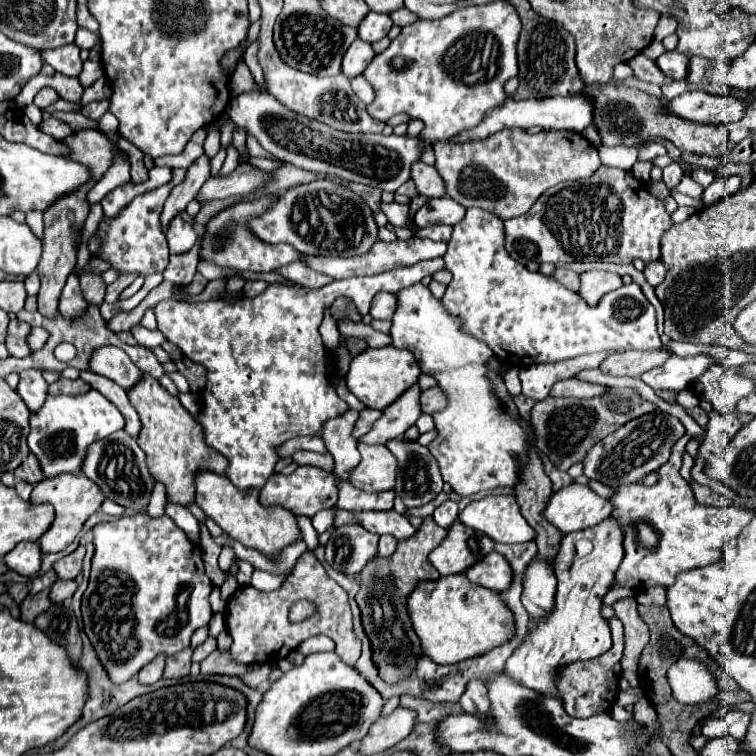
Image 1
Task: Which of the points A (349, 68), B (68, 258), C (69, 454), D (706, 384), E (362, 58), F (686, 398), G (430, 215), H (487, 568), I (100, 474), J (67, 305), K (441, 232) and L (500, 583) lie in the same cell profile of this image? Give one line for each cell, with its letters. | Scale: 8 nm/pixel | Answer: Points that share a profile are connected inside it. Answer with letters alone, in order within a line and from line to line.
A E
B
C
D
F
G
H L
I
J
K

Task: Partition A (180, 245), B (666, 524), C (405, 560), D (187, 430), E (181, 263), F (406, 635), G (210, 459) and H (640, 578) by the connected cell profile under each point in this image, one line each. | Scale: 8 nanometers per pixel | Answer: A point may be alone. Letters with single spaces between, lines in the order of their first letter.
A
B H
C F
D G
E

